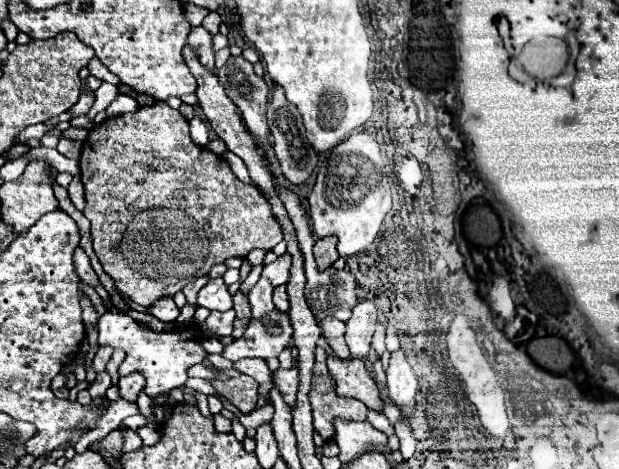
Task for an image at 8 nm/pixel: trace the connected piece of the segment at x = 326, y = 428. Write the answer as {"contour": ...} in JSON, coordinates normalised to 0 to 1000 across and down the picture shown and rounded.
{"contour":[[[515,733],[509,746],[509,785],[506,785],[506,810],[502,810],[502,832],[499,832],[509,921],[519,925],[522,938],[541,934],[541,908],[538,908],[541,891],[590,896],[593,874],[596,874],[577,849],[554,849],[541,840],[535,802],[525,780],[528,751],[532,746],[525,733]]]}

